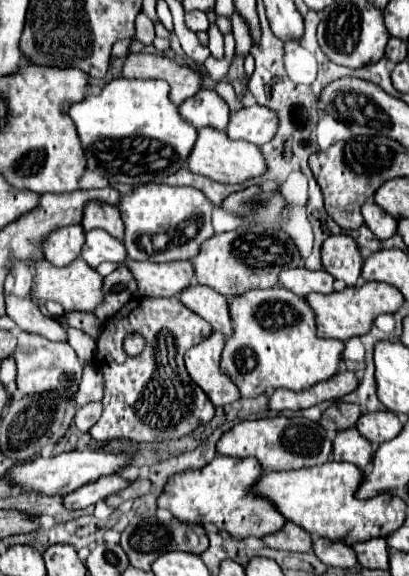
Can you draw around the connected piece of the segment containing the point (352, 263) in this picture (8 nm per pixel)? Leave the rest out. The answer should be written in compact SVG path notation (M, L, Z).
M341 233L325 239L321 249L321 259L325 271L329 271L335 279L343 279L349 287L357 283L361 275L363 257L353 237Z

